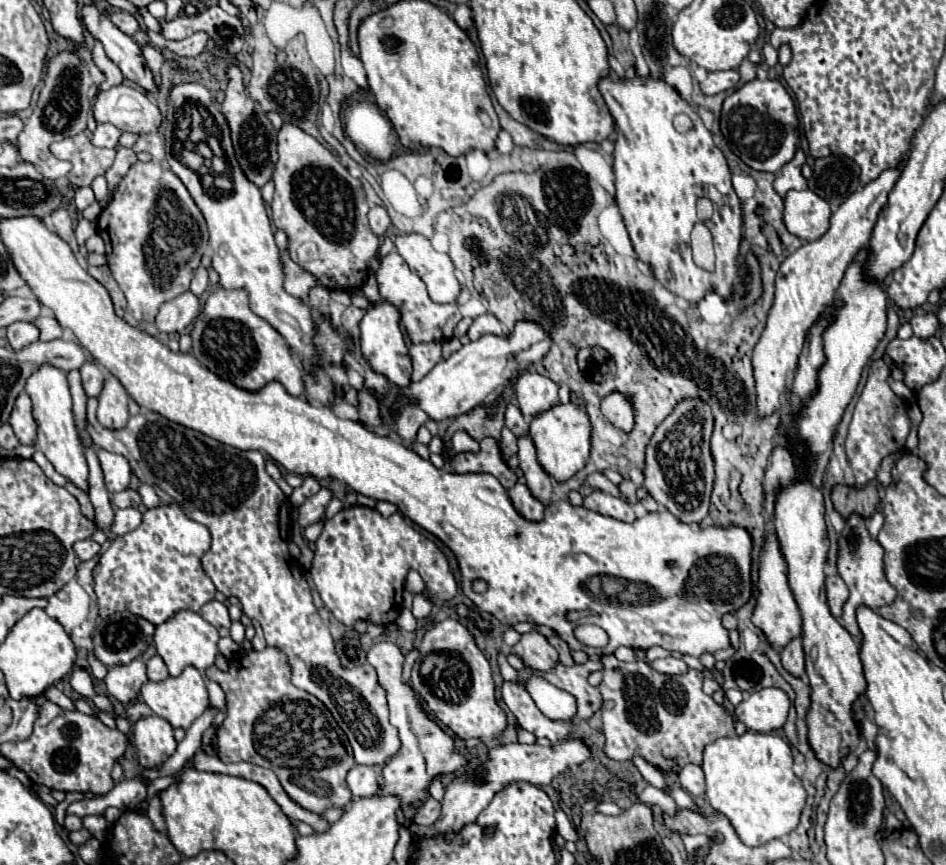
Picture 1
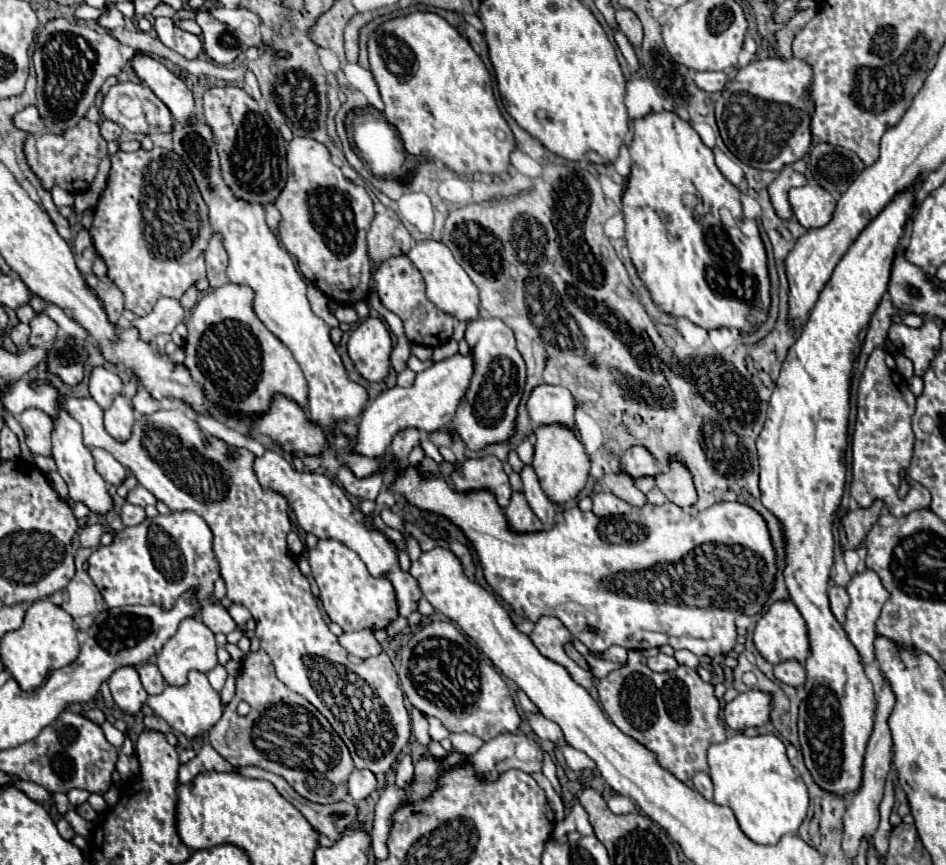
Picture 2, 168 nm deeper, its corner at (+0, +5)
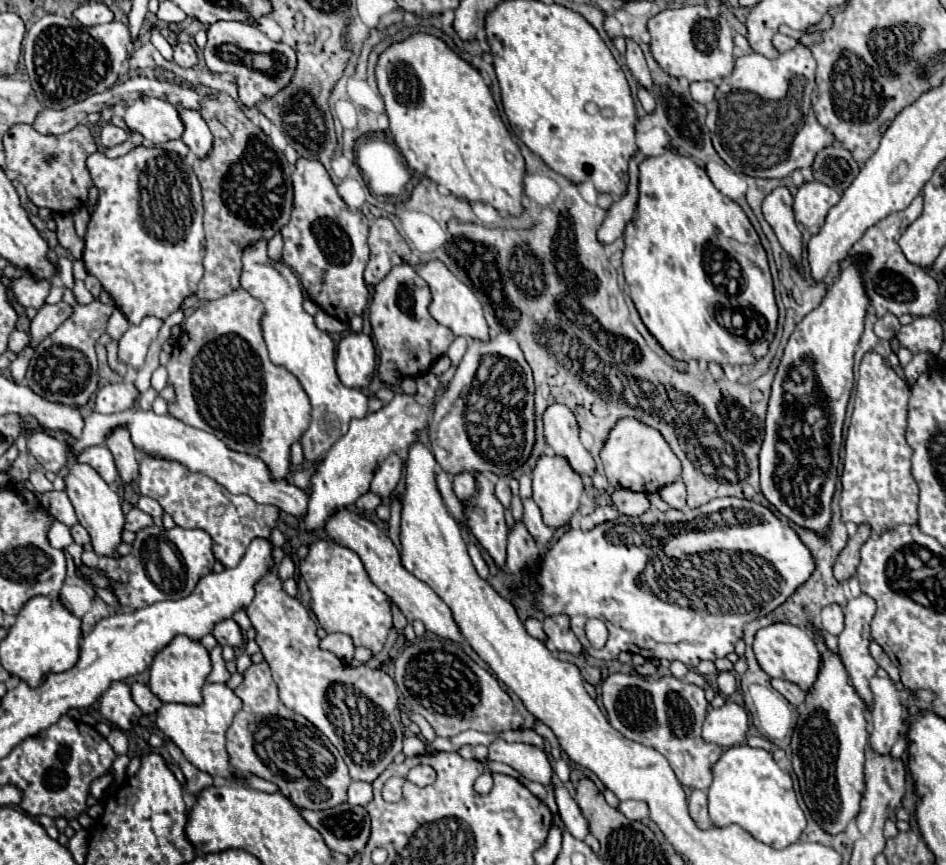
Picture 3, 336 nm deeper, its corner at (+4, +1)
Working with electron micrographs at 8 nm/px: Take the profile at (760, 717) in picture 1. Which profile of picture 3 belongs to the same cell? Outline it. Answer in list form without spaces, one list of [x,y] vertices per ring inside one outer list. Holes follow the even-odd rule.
[[[726,702],[720,708],[712,708],[706,714],[702,726],[704,742],[718,744],[722,748],[732,748],[746,738],[748,730],[748,714],[740,704]]]

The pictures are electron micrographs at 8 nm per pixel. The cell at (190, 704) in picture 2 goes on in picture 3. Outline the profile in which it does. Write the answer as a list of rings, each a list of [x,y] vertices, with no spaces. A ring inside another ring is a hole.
[[[204,684],[202,690],[204,704],[164,704],[156,712],[156,726],[182,750],[182,754],[200,770],[210,776],[220,776],[224,780],[234,780],[238,772],[230,766],[226,752],[226,730],[232,724],[234,714],[242,708],[242,700],[226,684]]]

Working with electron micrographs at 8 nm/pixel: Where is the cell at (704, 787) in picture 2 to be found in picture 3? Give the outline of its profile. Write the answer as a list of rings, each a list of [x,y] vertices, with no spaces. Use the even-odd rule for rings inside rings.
[[[694,790],[690,800],[688,800],[688,812],[690,812],[690,818],[694,820],[694,824],[700,828],[700,830],[708,830],[712,824],[710,824],[710,818],[708,818],[708,798],[706,798],[706,792],[704,790]]]

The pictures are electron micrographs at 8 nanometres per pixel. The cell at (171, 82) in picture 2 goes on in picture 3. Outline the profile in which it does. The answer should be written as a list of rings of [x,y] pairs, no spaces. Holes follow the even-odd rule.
[[[178,108],[178,110],[182,116],[182,122],[186,126],[182,142],[196,154],[196,158],[204,160],[210,154],[212,142],[214,142],[214,136],[212,136],[208,124],[202,120],[202,116],[196,110],[184,110],[184,108]]]

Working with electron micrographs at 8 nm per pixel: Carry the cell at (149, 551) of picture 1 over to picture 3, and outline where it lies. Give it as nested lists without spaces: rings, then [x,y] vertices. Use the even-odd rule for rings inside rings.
[[[150,526],[136,534],[132,554],[124,556],[122,560],[110,560],[106,556],[94,556],[94,552],[82,554],[84,564],[98,564],[98,568],[106,568],[110,576],[122,576],[126,584],[130,584],[130,592],[126,596],[116,596],[122,606],[130,608],[144,608],[154,602],[162,600],[178,600],[192,594],[198,580],[212,572],[214,568],[214,554],[212,554],[212,540],[204,530],[186,530],[186,528],[158,528]]]

